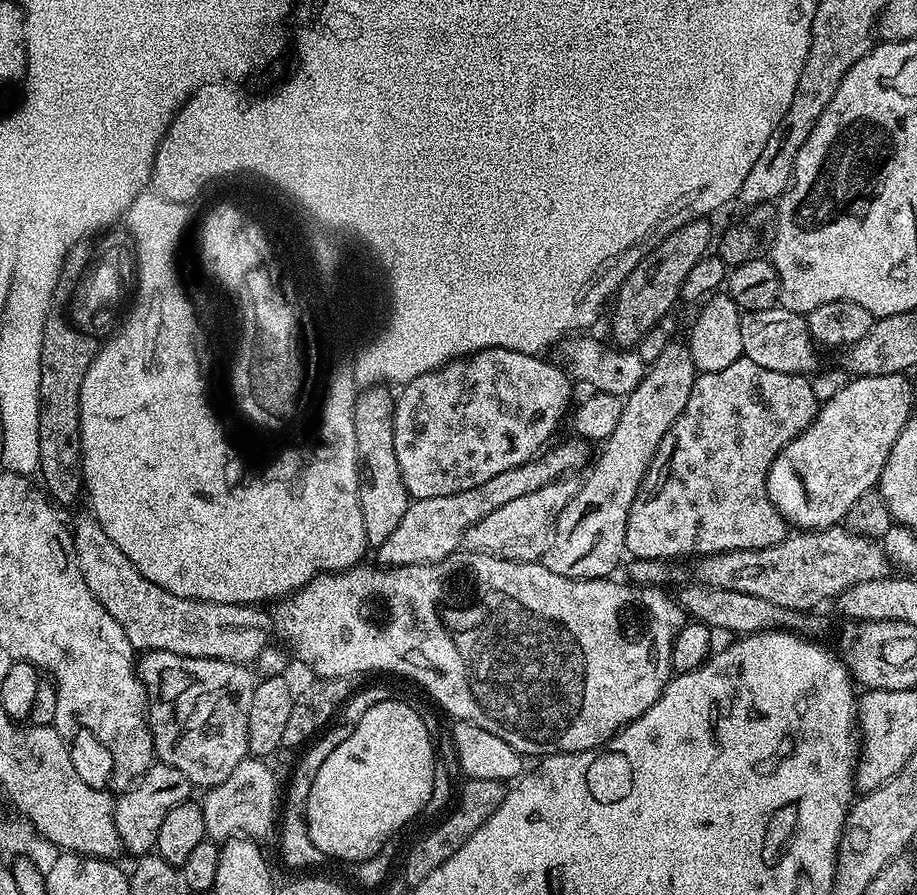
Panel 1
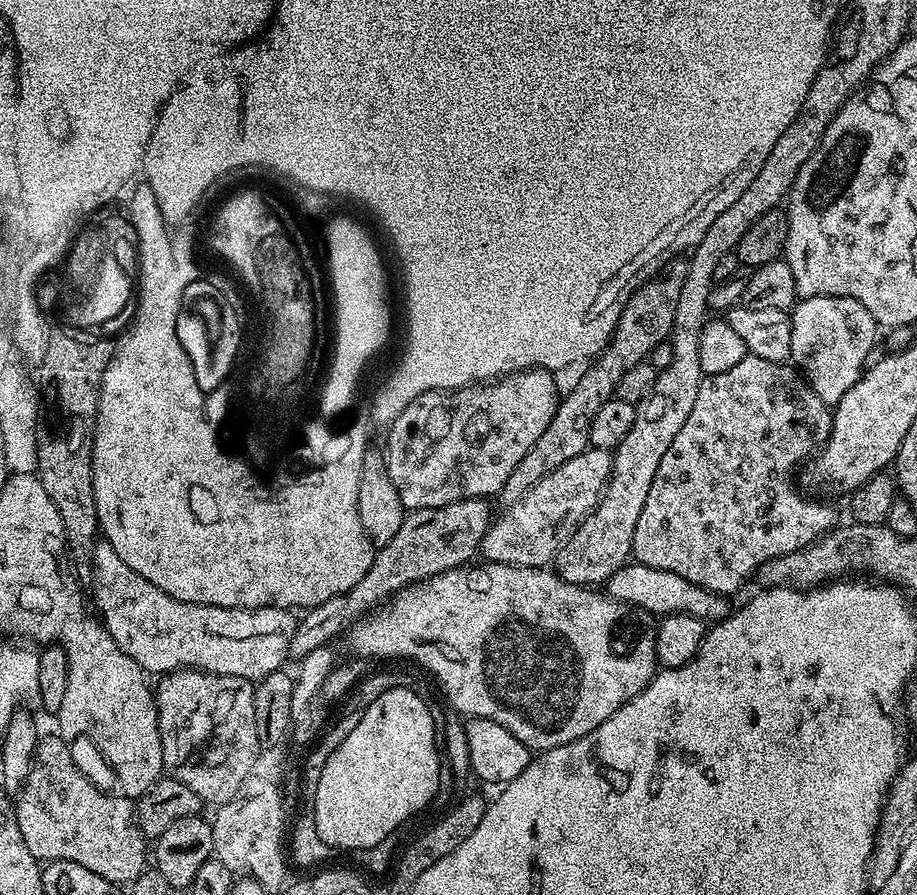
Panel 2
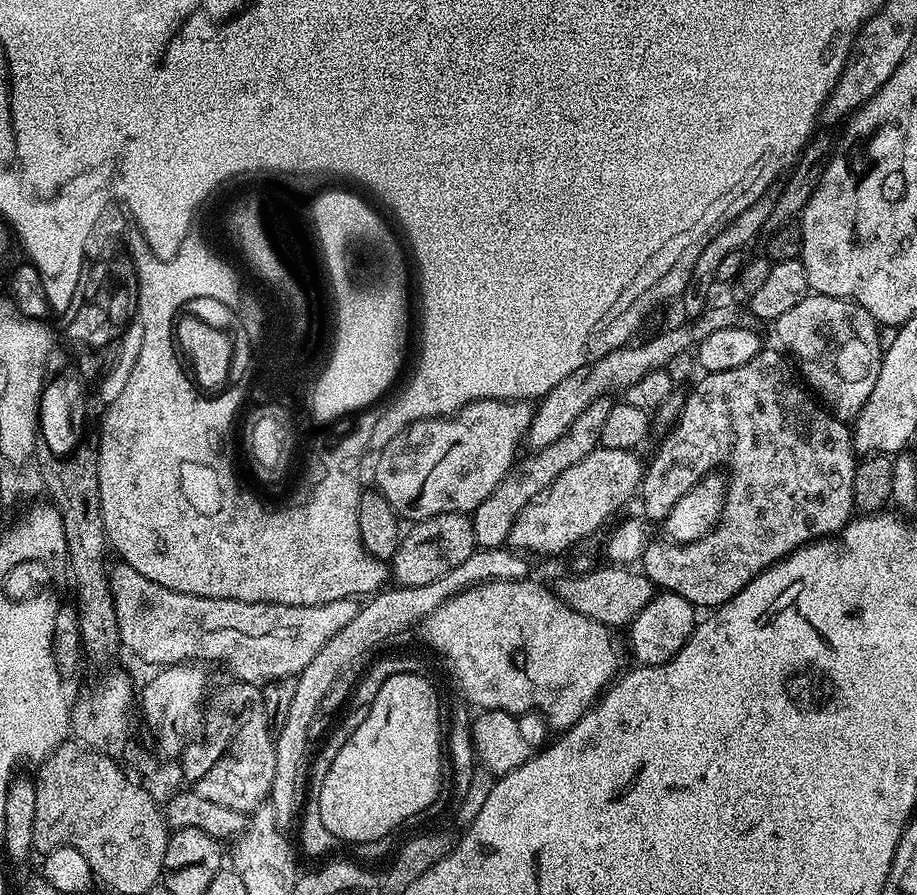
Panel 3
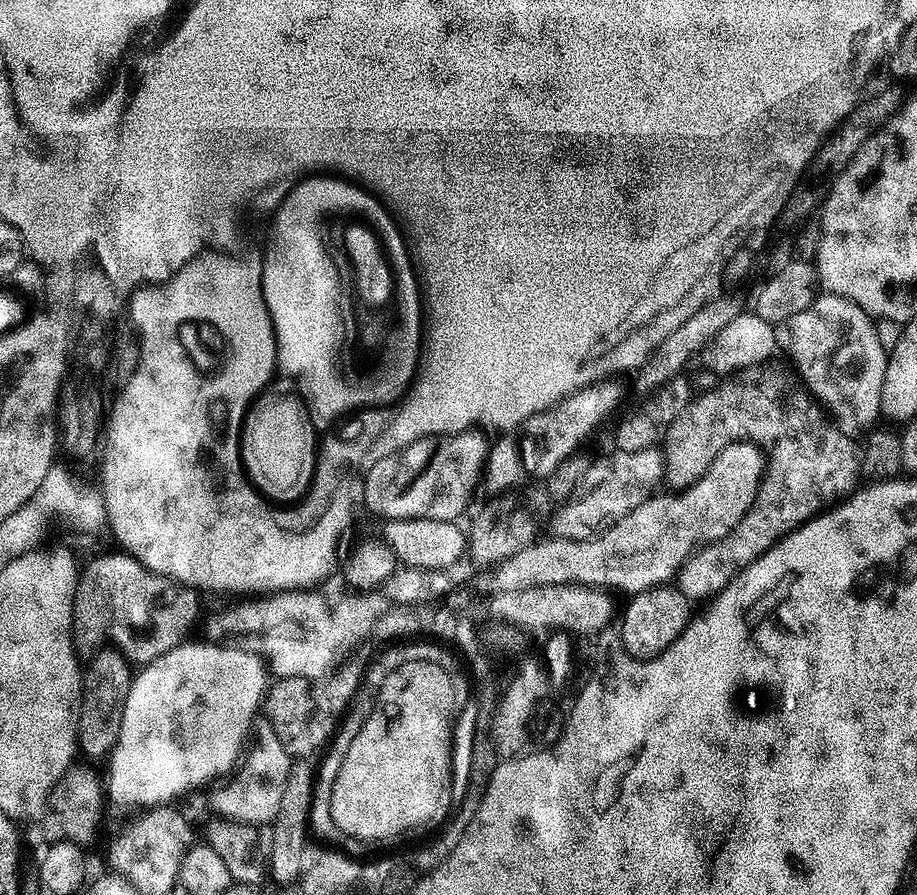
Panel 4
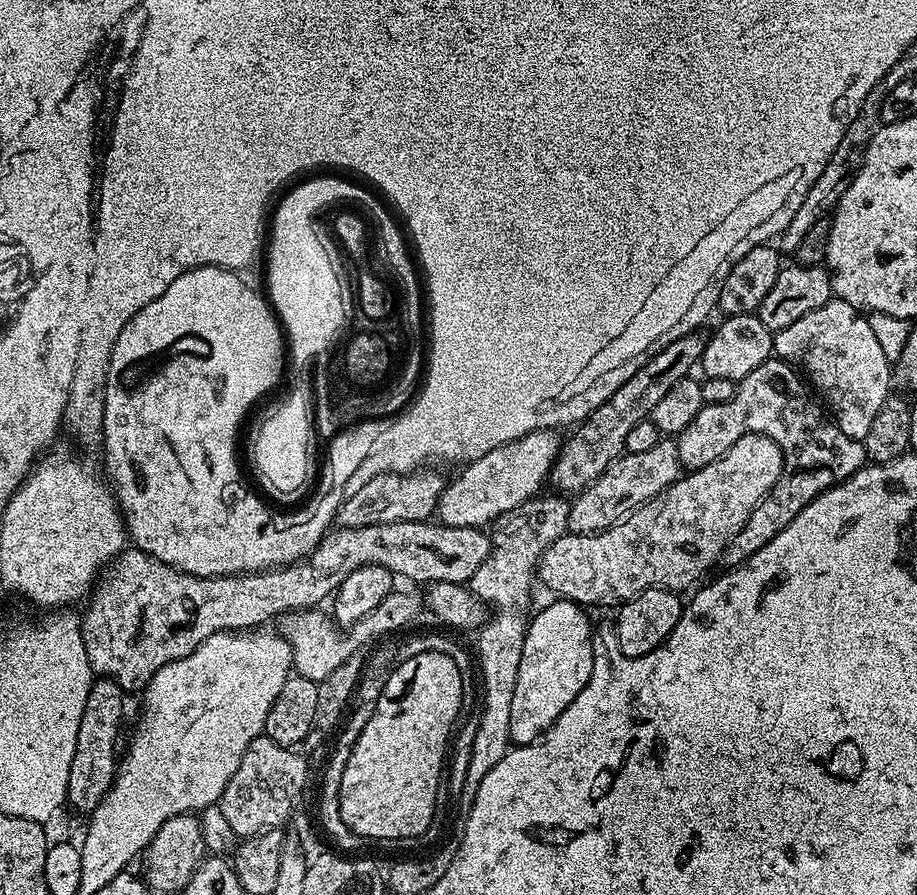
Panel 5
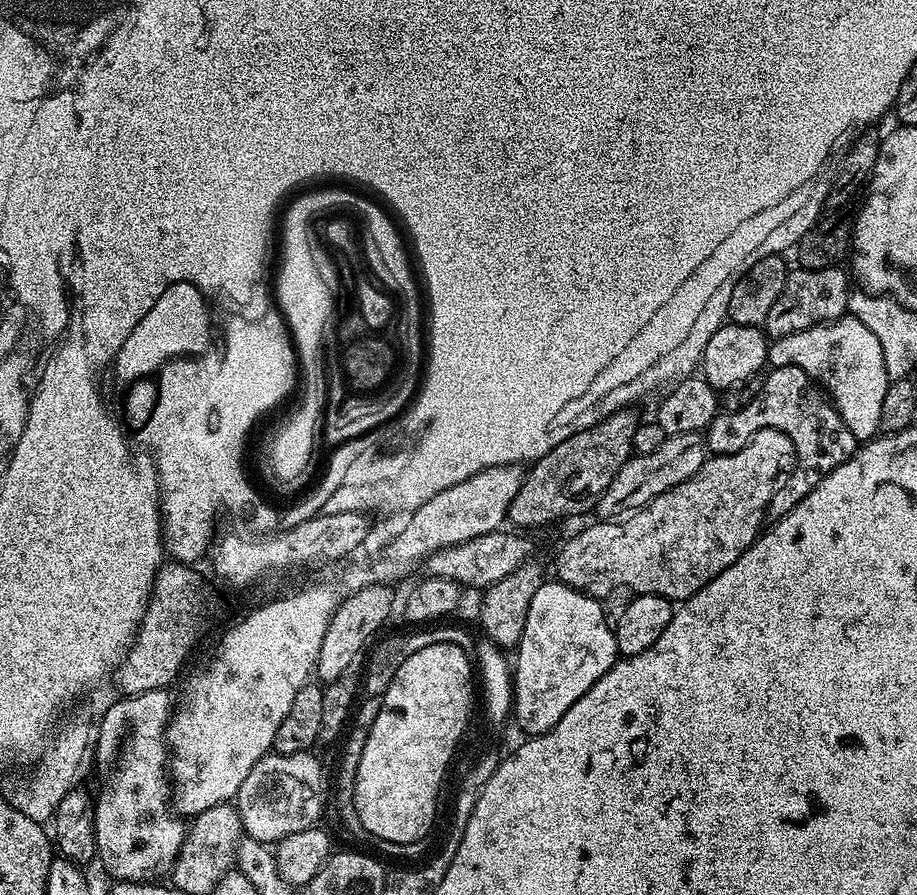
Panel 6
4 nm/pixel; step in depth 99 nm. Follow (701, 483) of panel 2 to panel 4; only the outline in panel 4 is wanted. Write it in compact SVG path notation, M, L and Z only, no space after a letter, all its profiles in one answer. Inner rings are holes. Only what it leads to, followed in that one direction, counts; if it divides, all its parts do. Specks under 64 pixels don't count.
M776 363L759 364L744 372L735 373L716 382L709 392L704 392L701 396L700 393L693 395L686 410L682 410L682 414L678 414L678 418L674 418L674 422L663 429L663 483L669 484L672 487L669 489L672 490L683 490L702 478L710 462L714 462L714 458L718 458L718 454L722 454L722 450L726 450L726 446L731 444L755 444L763 452L766 461L760 488L742 522L738 522L738 526L734 526L730 534L718 538L713 544L697 548L676 573L675 587L693 602L711 601L739 572L762 558L762 554L766 554L766 550L770 550L784 536L789 536L813 516L819 516L821 512L851 496L861 479L861 453L858 451L857 441L847 436L844 429L830 419L827 411L813 399L801 377L791 367L783 368Z

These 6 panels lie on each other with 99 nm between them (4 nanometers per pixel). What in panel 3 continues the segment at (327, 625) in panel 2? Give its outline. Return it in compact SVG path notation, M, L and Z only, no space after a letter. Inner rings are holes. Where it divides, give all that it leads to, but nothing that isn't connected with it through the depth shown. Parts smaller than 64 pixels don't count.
M446 512L442 515L428 517L427 520L417 521L412 528L403 533L398 550L390 561L390 576L399 587L426 586L426 582L434 582L442 578L454 566L466 562L470 554L475 552L478 545L474 538L472 519L460 512Z

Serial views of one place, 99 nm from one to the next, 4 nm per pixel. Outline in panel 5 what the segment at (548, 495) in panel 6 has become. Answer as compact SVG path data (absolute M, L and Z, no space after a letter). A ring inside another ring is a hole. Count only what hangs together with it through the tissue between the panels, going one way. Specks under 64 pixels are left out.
M688 333L680 336L674 342L666 345L655 355L651 357L642 367L637 370L630 379L622 384L614 392L614 394L602 406L598 407L585 419L581 421L571 432L572 436L568 437L561 443L559 454L556 456L555 466L549 473L549 481L557 488L557 491L566 494L575 494L584 489L592 481L596 481L609 468L620 455L626 450L626 437L638 426L639 422L647 420L651 417L655 405L674 386L675 382L681 380L682 377L689 375L701 358L707 344L707 339L701 333Z

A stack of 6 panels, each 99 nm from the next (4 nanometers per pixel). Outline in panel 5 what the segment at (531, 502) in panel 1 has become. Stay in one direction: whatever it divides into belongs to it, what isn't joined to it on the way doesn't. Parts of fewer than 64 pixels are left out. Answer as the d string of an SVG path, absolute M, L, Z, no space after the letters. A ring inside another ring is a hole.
M661 439L660 443L654 446L654 450L625 451L596 481L590 482L584 489L575 493L571 501L568 532L590 534L620 523L624 517L641 508L646 501L653 500L659 492L666 491L681 475L682 465L675 439Z

